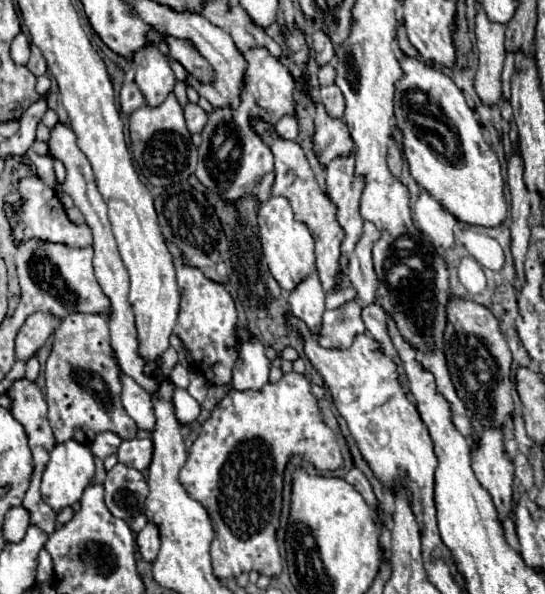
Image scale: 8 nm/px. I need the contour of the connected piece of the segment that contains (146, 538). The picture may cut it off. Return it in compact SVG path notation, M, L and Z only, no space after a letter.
M146 525L138 535L136 535L136 543L138 543L138 551L142 555L144 561L152 563L154 557L158 555L158 529L154 529L154 525Z

